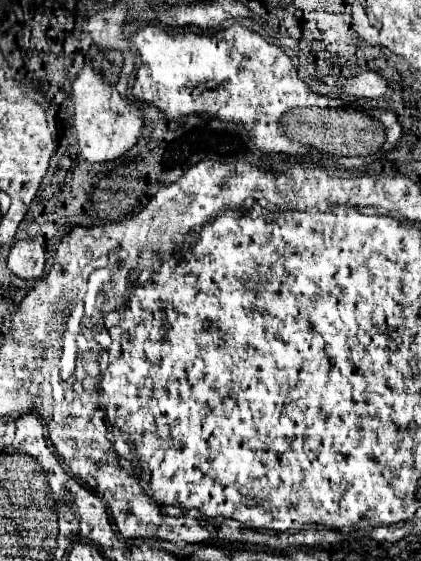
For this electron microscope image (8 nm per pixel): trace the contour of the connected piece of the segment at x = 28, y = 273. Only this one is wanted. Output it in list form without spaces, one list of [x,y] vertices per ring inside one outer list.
[[[16,242],[16,246],[12,246],[12,250],[8,250],[8,264],[4,266],[4,270],[10,270],[16,276],[10,276],[6,280],[12,278],[40,278],[40,274],[44,274],[44,246],[40,246],[40,242]]]

